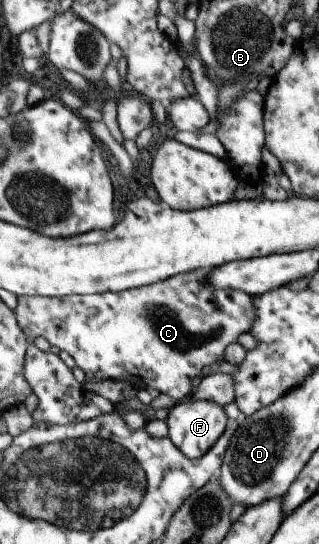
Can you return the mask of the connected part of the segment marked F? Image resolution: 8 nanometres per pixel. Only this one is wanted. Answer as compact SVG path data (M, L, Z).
M186 399L170 408L166 419L169 425L169 438L188 458L196 459L202 457L225 435L228 417L225 406L220 405L218 402Z

